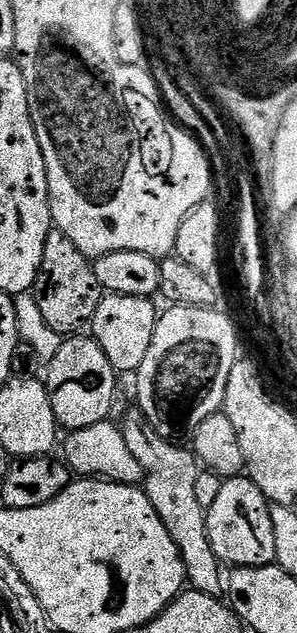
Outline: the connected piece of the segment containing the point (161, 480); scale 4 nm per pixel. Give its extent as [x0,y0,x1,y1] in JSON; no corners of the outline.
[120,409,223,596]

